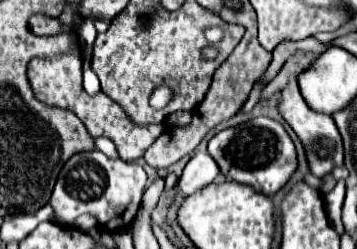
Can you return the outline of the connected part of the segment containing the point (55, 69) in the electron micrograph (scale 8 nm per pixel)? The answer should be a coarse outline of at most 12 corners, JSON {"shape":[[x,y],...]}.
{"shape":[[82,57],[32,59],[40,101],[74,111],[120,159],[140,159],[166,129],[136,125],[104,93],[82,89]]}

